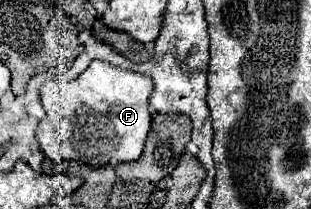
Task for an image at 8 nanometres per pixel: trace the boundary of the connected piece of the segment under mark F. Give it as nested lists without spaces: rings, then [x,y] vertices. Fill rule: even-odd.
[[[95,59],[77,79],[63,81],[61,77],[53,77],[43,83],[41,103],[47,111],[47,115],[45,115],[45,119],[39,121],[35,137],[39,139],[43,151],[47,155],[51,155],[53,159],[75,159],[75,161],[89,163],[93,167],[103,167],[105,163],[117,165],[117,163],[125,163],[125,161],[135,161],[135,159],[139,159],[145,137],[151,129],[151,115],[149,115],[149,101],[147,101],[151,91],[153,91],[153,81],[149,77],[135,73],[133,69],[125,69],[123,65],[111,65],[111,63]],[[105,95],[107,95],[107,115],[79,119],[79,113],[89,113],[89,103],[93,99],[101,101]]]

